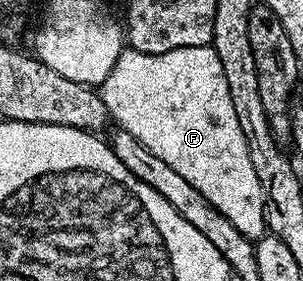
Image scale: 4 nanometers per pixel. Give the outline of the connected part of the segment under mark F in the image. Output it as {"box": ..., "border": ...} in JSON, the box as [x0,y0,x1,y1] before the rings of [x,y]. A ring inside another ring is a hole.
{"box":[101,46,264,242],"border":[[[185,46],[177,50],[169,50],[165,54],[145,54],[134,50],[124,50],[117,58],[113,70],[103,80],[101,95],[107,107],[108,117],[114,123],[116,120],[122,131],[133,134],[133,138],[137,138],[137,142],[141,142],[141,146],[153,150],[153,154],[157,154],[157,158],[162,158],[167,165],[173,166],[173,170],[177,170],[177,174],[181,174],[181,178],[185,178],[185,182],[190,182],[197,190],[201,190],[201,194],[205,194],[205,198],[209,198],[209,202],[213,202],[213,206],[217,206],[217,210],[221,210],[221,214],[225,214],[225,218],[229,218],[229,222],[233,222],[233,226],[237,226],[237,230],[241,230],[241,234],[245,234],[253,242],[264,235],[263,187],[261,182],[257,182],[257,173],[253,170],[253,162],[249,162],[249,150],[245,146],[245,134],[241,134],[241,126],[233,114],[233,101],[229,98],[229,85],[225,82],[225,73],[221,70],[221,62],[217,58],[214,48],[210,46]]]}

